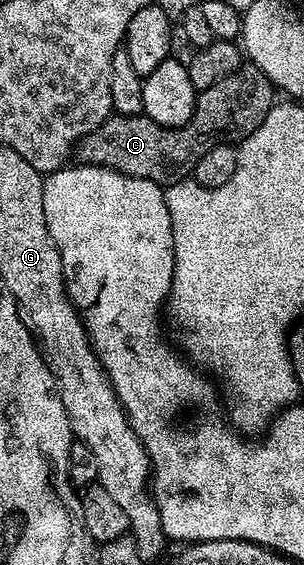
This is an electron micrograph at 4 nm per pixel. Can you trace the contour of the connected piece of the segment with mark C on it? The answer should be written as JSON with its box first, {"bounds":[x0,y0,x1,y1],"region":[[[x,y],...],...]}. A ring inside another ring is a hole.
{"bounds":[74,63,278,187],"region":[[[248,63],[226,79],[218,79],[218,83],[199,90],[196,95],[194,115],[180,129],[167,129],[154,123],[154,119],[139,113],[125,117],[113,115],[107,117],[98,128],[74,146],[74,157],[81,165],[97,165],[99,169],[118,171],[122,175],[130,175],[138,179],[150,179],[155,185],[167,187],[191,178],[198,159],[202,159],[206,151],[219,145],[236,145],[248,138],[262,123],[262,119],[266,119],[266,115],[277,100],[276,96],[278,97],[277,90],[270,83],[268,76],[255,65]]]}

